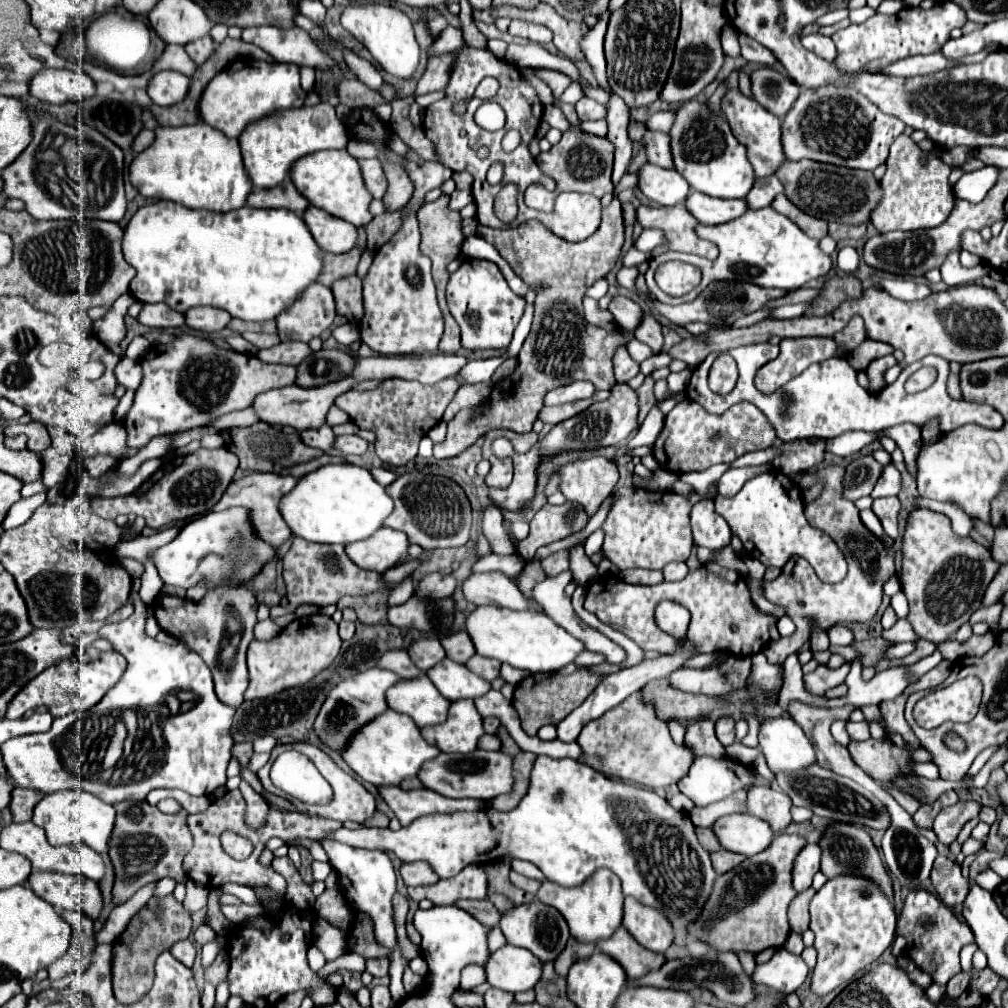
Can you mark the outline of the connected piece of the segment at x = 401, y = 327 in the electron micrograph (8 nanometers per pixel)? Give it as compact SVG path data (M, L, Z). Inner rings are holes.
M373 148L369 152L379 160L399 162L407 176L411 178L415 192L407 206L401 210L401 228L393 234L393 238L375 252L369 274L363 282L363 298L365 298L365 314L361 318L359 329L361 341L371 346L379 354L435 354L437 344L443 334L443 314L437 304L435 284L431 278L431 260L419 252L419 224L417 210L423 206L423 198L429 190L439 188L445 180L451 178L451 170L441 166L439 162L423 162L421 166L409 158L403 158L387 148ZM413 272L413 276L409 276Z

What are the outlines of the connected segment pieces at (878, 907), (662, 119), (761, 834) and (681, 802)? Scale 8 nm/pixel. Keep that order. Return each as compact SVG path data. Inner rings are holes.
M839 876L827 880L827 884L817 890L811 898L811 930L815 934L817 964L811 974L811 992L825 996L849 982L857 972L871 966L895 940L895 910L887 902L887 896L871 886L873 882Z
M669 110L669 112L655 112L647 118L647 128L649 130L661 130L667 134L667 130L671 128L671 118L675 118L675 112Z
M731 814L719 818L713 826L713 832L723 850L737 852L743 856L753 856L763 852L773 838L767 822L755 820L751 814Z
M681 792L675 794L673 798L669 798L669 804L671 804L675 810L685 810L685 812L689 812L689 810L695 806L695 804L693 804L685 794L681 794Z

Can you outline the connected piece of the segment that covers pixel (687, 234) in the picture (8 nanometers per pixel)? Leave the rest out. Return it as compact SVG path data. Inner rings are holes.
M683 204L677 206L639 206L637 222L643 228L659 228L665 234L665 246L657 246L653 252L687 252L705 258L717 258L719 250L715 244L701 240L695 234L695 226L699 224L691 212L685 210Z

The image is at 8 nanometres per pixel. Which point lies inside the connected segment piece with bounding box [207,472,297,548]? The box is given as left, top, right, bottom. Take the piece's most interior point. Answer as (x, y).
(258, 493)

